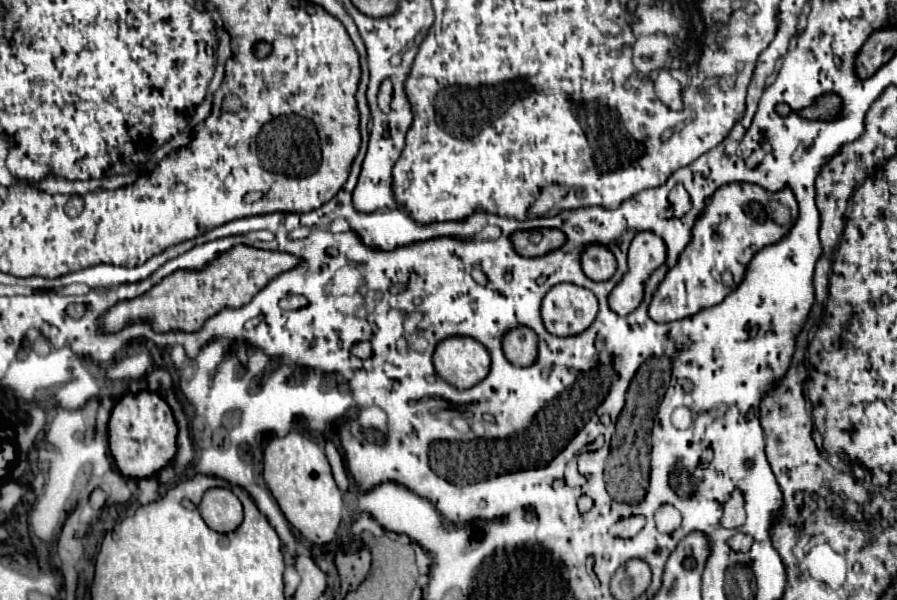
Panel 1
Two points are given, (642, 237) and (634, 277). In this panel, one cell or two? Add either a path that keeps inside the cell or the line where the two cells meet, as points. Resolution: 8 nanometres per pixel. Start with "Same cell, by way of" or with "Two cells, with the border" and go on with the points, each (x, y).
Same cell, by way of (639, 246)

